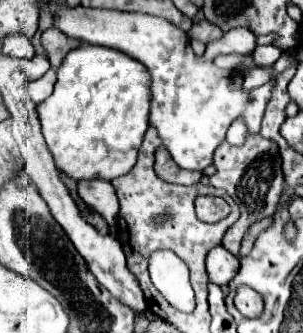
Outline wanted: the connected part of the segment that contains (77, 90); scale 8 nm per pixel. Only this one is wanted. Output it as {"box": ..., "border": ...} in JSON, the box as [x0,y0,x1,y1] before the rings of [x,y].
{"box":[36,43,150,181],"border":[[[82,43],[78,49],[70,51],[58,67],[54,93],[36,107],[42,123],[42,133],[46,137],[48,149],[56,159],[58,169],[74,181],[90,177],[112,181],[120,175],[126,175],[136,163],[140,143],[148,129],[150,97],[150,73],[146,71],[146,67],[142,67],[142,63],[134,61],[126,53],[88,43]]]}

